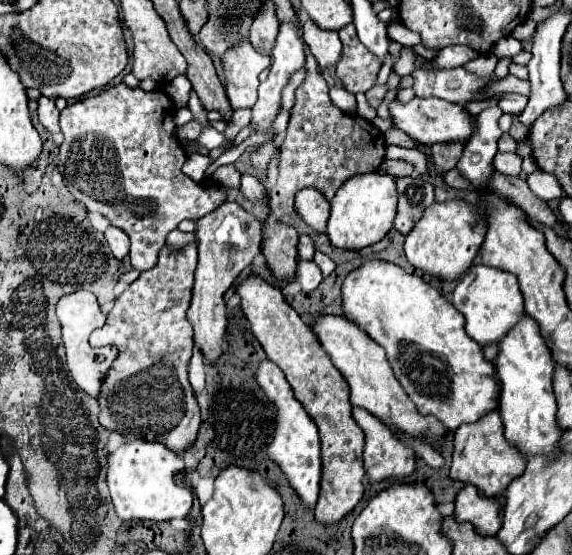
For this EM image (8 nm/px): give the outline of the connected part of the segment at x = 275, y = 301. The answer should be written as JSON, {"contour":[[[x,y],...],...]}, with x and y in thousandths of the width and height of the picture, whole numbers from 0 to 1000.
{"contour":[[[437,494],[413,512],[413,530],[420,533],[420,555],[437,580],[437,595],[458,620],[465,641],[486,656],[500,674],[514,714],[524,717],[535,742],[556,768],[563,796],[563,868],[559,901],[549,915],[549,933],[563,948],[584,948],[598,941],[636,894],[636,778],[615,753],[615,728],[608,721],[608,695],[598,674],[580,659],[577,645],[556,623],[542,587],[528,580],[521,562],[497,541],[497,530],[479,512],[465,508],[458,497]]]}

